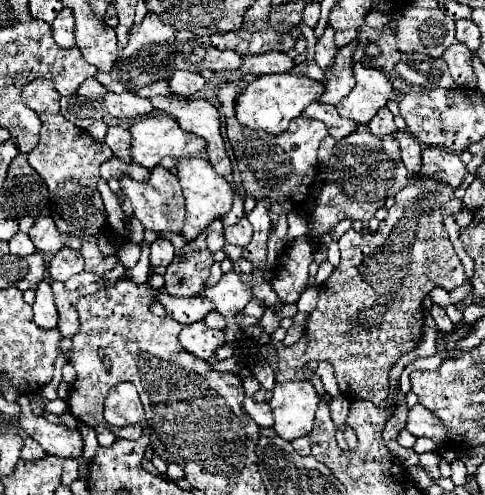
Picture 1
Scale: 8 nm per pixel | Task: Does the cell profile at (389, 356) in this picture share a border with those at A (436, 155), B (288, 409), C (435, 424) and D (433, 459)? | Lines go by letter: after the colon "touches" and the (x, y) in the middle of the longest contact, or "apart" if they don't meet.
A: touches (437, 181)
B: touches (291, 381)
C: apart
D: apart

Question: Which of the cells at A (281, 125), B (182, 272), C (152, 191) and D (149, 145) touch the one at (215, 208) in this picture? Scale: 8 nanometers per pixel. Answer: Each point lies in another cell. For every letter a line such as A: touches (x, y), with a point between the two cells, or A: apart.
A: apart
B: touches (195, 237)
C: touches (183, 201)
D: touches (184, 156)

